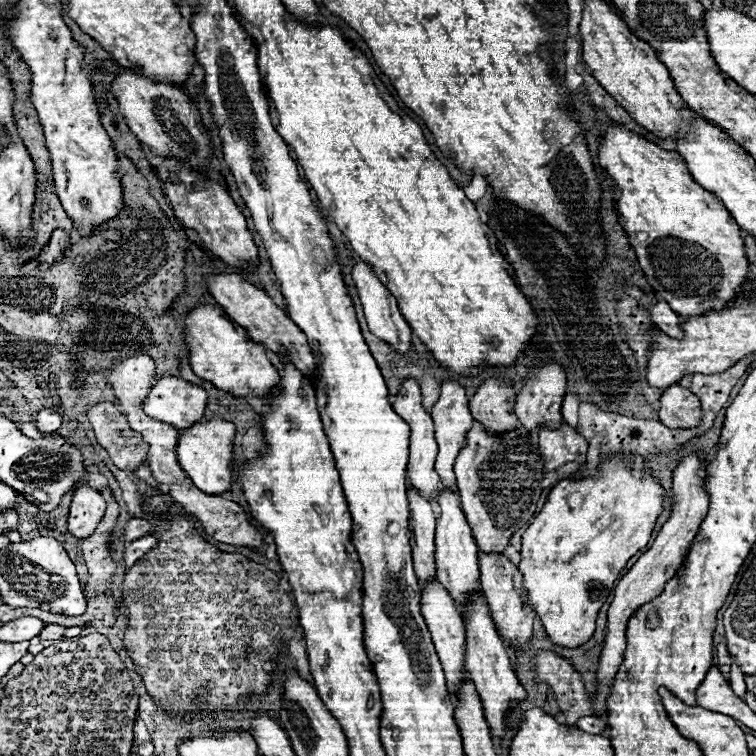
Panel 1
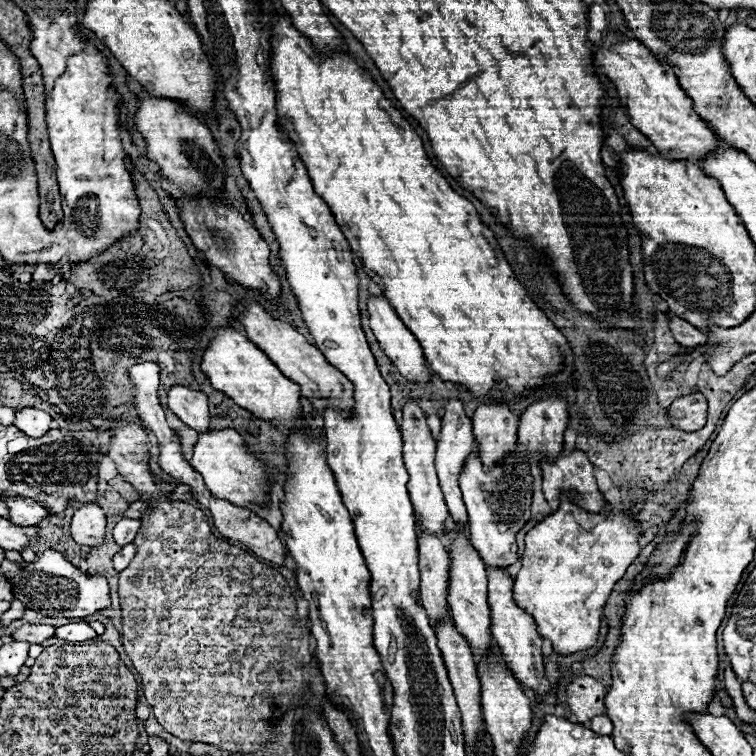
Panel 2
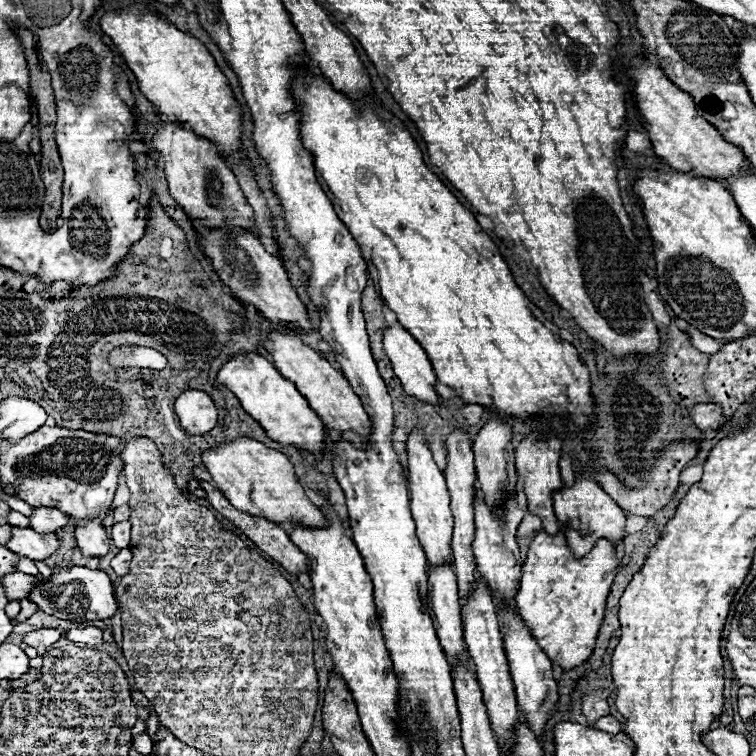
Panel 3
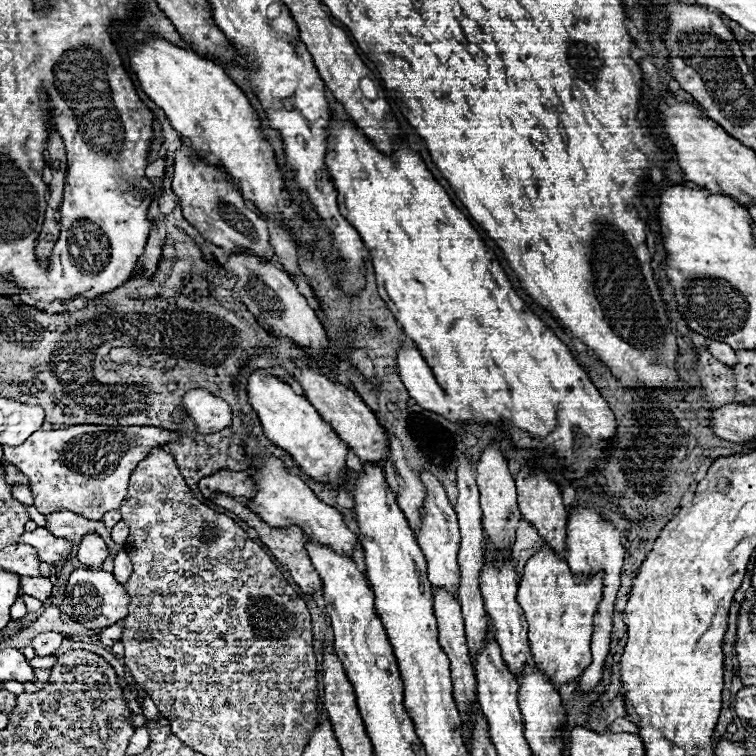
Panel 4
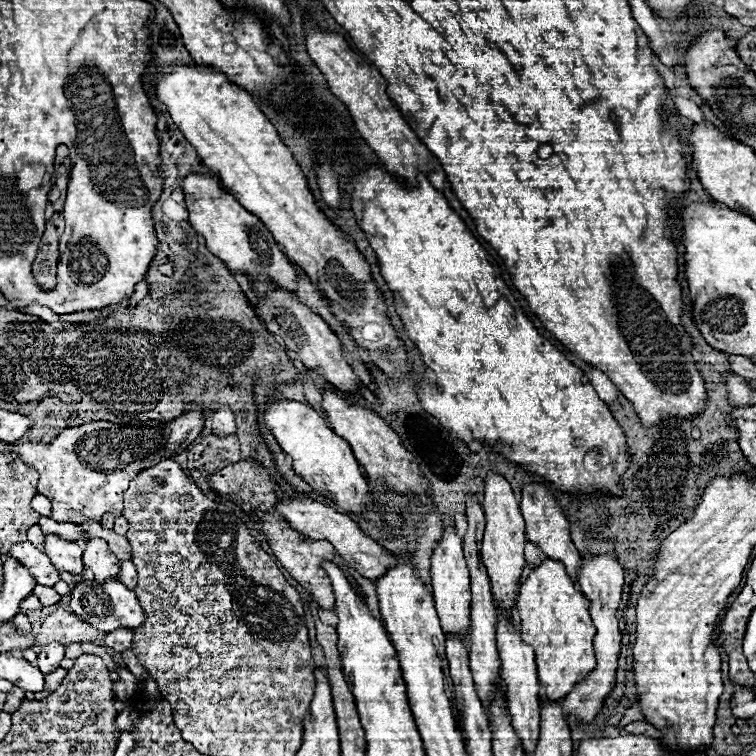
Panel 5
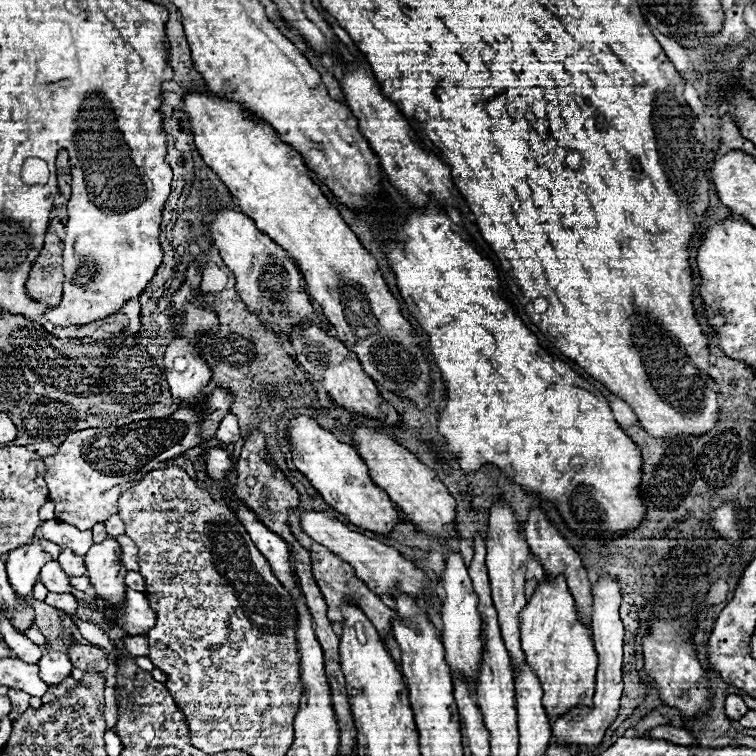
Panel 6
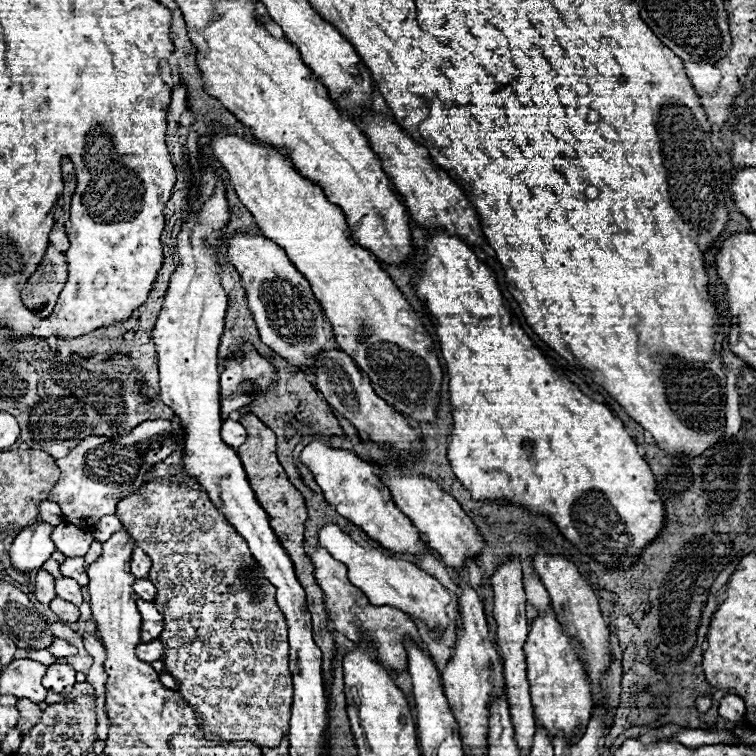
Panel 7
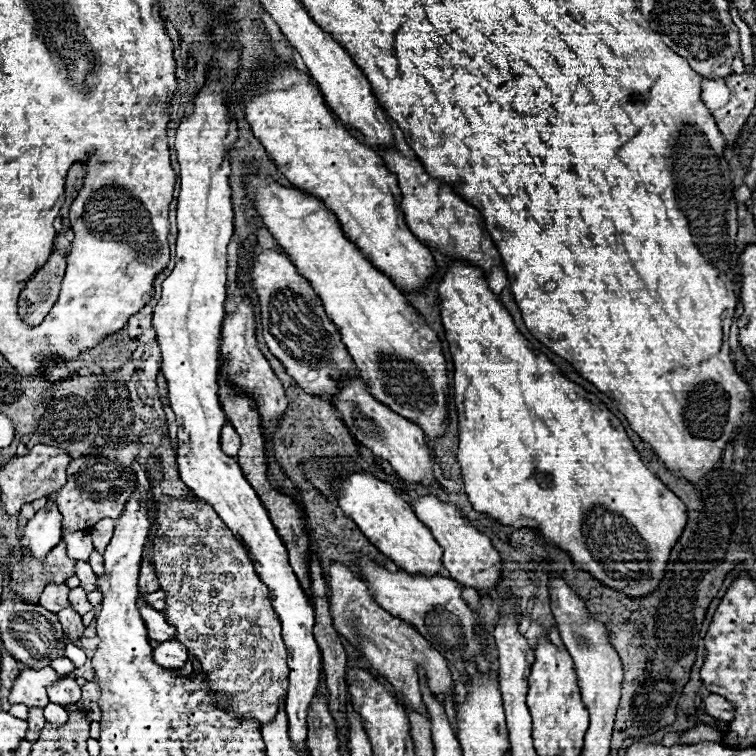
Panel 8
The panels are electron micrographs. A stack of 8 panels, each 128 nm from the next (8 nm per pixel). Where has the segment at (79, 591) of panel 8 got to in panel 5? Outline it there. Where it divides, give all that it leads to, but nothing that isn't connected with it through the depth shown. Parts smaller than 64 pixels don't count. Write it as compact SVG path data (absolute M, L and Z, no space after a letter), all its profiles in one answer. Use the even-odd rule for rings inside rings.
M20 542L14 544L6 554L2 554L2 560L6 558L14 558L20 560L20 564L24 564L24 568L28 568L30 576L44 586L54 586L60 578L56 574L56 568L52 566L50 558L40 552L38 548L34 548L30 542Z

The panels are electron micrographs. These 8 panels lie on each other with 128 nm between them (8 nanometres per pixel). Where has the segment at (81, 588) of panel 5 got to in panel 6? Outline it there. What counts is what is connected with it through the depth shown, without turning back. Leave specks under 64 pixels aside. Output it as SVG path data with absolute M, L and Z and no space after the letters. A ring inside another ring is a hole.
M130 588L126 590L124 604L120 610L112 610L110 606L106 606L104 600L96 600L96 602L88 604L88 608L96 608L104 616L104 620L118 624L130 636L146 634L156 624L156 614L148 606L146 596L142 592L134 592Z

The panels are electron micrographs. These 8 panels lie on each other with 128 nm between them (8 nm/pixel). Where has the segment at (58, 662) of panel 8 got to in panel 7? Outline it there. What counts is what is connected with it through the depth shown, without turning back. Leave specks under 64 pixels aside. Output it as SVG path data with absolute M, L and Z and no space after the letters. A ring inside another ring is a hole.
M26 650L26 656L32 658L32 660L36 660L36 662L42 662L44 666L56 662L56 658L48 650Z

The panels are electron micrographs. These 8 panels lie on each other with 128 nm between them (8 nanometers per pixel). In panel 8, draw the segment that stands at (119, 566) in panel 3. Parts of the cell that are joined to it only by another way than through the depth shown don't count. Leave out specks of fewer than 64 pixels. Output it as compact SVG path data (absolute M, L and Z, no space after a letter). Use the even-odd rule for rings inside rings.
M156 590L156 592L148 592L148 594L144 594L144 602L148 602L148 604L152 604L152 608L156 608L156 610L164 610L164 592L162 590Z

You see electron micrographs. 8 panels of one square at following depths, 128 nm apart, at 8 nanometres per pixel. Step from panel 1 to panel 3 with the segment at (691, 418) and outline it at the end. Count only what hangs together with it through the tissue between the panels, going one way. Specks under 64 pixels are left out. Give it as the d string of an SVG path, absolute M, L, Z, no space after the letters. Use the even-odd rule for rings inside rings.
M694 404L688 408L688 414L700 430L716 430L722 422L720 408L716 404Z

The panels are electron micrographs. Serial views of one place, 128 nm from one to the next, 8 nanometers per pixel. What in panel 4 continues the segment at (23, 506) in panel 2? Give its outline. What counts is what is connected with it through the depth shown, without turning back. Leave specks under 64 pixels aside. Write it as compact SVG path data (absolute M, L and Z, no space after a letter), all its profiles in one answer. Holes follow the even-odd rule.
M58 510L58 512L48 514L48 516L46 516L46 528L48 528L48 532L52 532L54 536L64 536L66 540L72 540L72 542L76 542L76 544L82 540L84 534L96 532L96 534L100 534L100 536L106 540L106 544L108 544L110 550L114 550L114 552L120 552L120 550L122 550L122 546L118 546L118 544L112 542L110 532L106 530L106 526L104 526L102 522L86 520L86 518L76 516L76 514L72 514L72 512L68 512L68 510Z

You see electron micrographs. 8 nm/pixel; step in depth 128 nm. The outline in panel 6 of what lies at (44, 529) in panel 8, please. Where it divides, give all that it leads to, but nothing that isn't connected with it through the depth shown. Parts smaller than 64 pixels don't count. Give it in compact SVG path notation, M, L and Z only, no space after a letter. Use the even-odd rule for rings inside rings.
M34 538L32 542L8 552L6 572L12 588L16 588L16 596L26 598L32 594L32 588L38 580L38 572L48 562L50 556L40 548L40 542Z

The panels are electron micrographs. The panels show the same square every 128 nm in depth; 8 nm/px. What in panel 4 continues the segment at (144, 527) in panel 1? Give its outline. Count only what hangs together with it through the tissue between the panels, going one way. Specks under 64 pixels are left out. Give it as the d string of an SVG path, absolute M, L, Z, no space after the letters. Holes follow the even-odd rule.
M120 520L120 522L112 528L112 540L114 540L116 544L124 546L124 544L126 544L126 538L128 538L128 526Z

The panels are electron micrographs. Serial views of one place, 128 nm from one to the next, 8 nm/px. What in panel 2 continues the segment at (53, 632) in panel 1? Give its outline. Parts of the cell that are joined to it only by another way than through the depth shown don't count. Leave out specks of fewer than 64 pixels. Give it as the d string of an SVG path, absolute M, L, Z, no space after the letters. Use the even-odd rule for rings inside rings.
M74 622L74 624L68 624L68 626L58 626L56 632L54 632L54 638L72 640L72 642L90 640L90 638L96 638L96 636L98 634L86 622Z

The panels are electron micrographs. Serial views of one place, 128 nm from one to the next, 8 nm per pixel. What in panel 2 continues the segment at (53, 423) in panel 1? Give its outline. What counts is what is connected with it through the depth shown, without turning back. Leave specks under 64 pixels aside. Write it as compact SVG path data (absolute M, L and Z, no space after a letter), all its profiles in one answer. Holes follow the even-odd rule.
M24 408L16 412L14 426L18 426L26 436L40 438L44 436L44 432L50 430L50 422L52 422L52 416L48 412L38 408Z

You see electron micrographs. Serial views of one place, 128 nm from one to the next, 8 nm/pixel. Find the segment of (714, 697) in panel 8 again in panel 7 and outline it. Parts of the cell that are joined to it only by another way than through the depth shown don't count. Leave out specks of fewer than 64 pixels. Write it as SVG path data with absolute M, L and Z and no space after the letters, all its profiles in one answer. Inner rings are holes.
M724 696L718 704L718 712L722 718L726 718L728 722L740 722L744 718L744 712L746 712L746 706L744 706L744 700L738 698L738 696Z

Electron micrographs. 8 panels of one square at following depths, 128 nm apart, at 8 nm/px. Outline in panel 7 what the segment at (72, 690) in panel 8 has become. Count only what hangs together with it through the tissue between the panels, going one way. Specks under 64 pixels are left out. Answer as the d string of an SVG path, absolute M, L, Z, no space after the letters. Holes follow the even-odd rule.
M56 660L54 664L50 664L46 668L46 674L44 674L42 684L44 684L46 690L56 692L56 694L70 692L72 686L74 686L74 682L76 682L74 680L74 674L76 674L76 670L70 664L66 664L62 660Z

